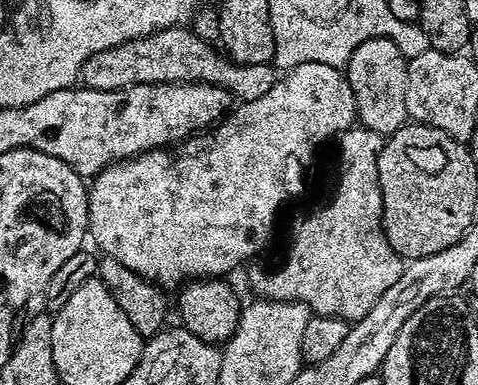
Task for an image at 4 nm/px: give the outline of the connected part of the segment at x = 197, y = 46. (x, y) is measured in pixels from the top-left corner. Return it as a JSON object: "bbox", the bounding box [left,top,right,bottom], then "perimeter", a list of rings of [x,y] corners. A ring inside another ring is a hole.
{"bbox":[81,25,277,102],"perimeter":[[[186,25],[170,26],[155,34],[148,34],[145,38],[134,38],[125,44],[89,56],[89,60],[85,60],[83,65],[81,82],[82,85],[94,90],[120,90],[126,86],[153,84],[154,82],[212,82],[214,86],[223,86],[226,90],[231,91],[239,102],[257,100],[257,96],[265,96],[265,92],[269,92],[269,88],[273,88],[277,77],[274,65],[245,64],[241,66],[238,62],[233,62],[224,56],[218,49],[216,49],[217,51],[214,49],[216,47],[212,43],[203,40]]]}

